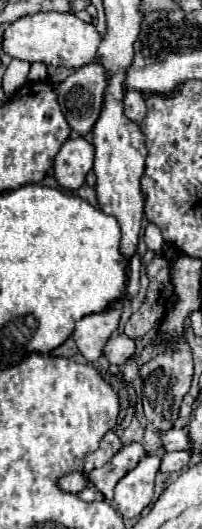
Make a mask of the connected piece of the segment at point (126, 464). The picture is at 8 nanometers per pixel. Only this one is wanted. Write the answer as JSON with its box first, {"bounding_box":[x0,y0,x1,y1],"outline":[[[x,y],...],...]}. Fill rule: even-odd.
{"bounding_box":[88,442,146,502],"outline":[[[132,442],[132,444],[124,446],[120,452],[116,452],[110,462],[106,462],[100,468],[94,468],[88,474],[88,478],[104,494],[106,502],[112,502],[114,486],[118,484],[118,480],[122,480],[144,456],[146,456],[144,446],[138,442]]]}

